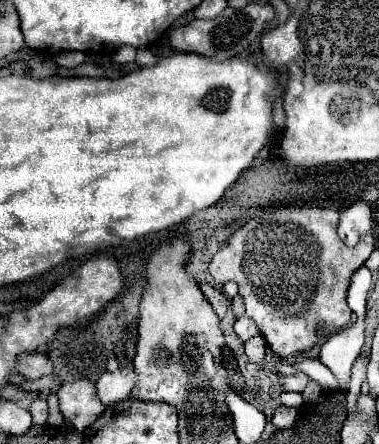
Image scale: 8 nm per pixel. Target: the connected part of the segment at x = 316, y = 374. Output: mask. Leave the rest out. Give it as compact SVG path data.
M304 359L304 361L296 363L296 365L288 365L282 360L282 362L278 363L278 371L283 376L304 371L310 379L318 381L322 389L328 389L328 391L346 391L346 387L342 387L338 383L338 379L334 377L334 373L326 365L322 365L318 359Z

